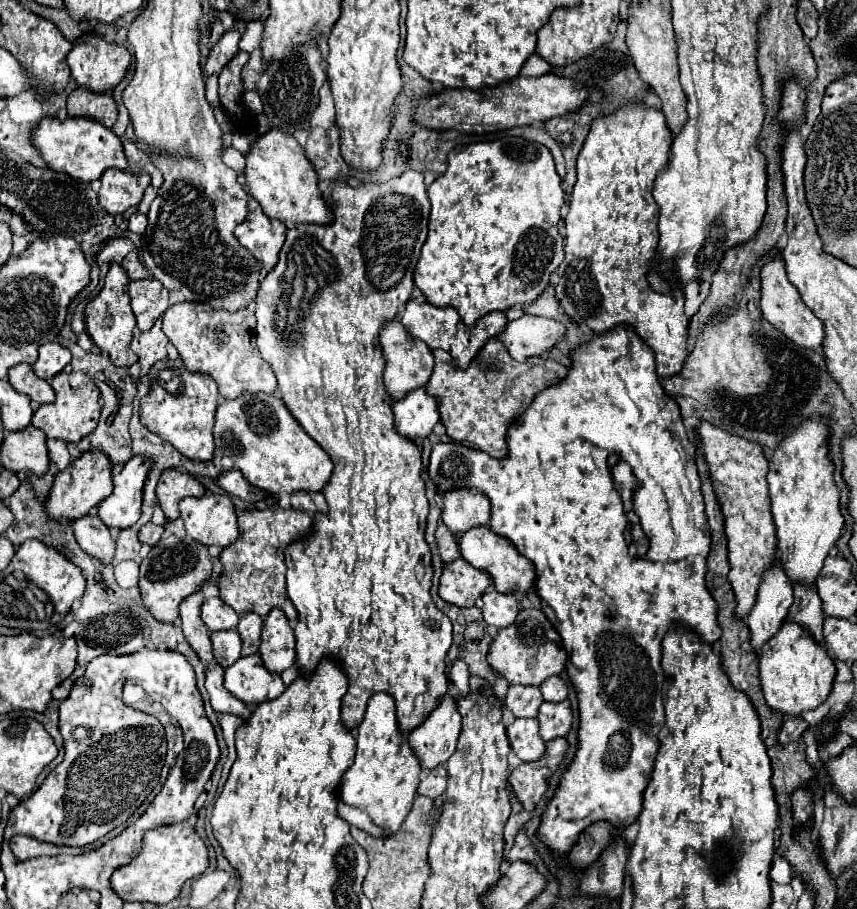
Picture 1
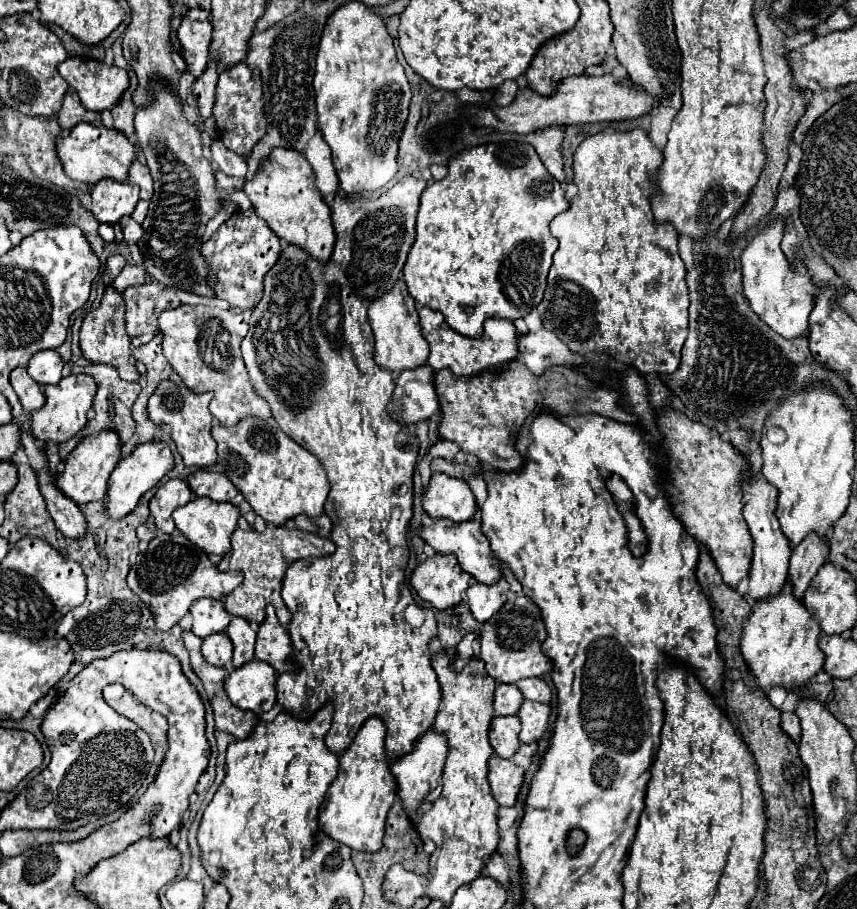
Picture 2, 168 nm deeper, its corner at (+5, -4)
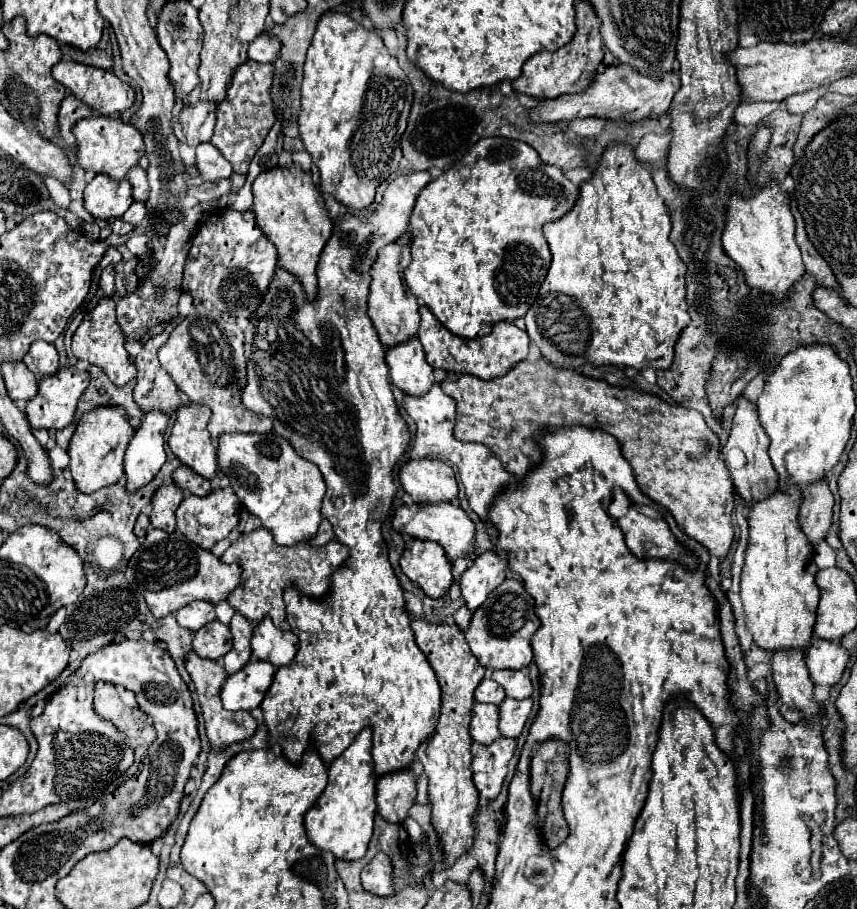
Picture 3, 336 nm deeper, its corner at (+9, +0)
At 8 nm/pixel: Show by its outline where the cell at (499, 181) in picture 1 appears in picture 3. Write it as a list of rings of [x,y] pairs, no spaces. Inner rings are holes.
[[[489,137],[489,139],[481,139],[475,147],[471,147],[467,151],[467,155],[455,163],[449,171],[445,171],[443,175],[439,175],[437,179],[433,179],[417,197],[417,203],[415,203],[415,209],[413,209],[413,215],[411,215],[411,223],[409,223],[409,231],[411,231],[411,255],[413,255],[413,261],[411,265],[405,269],[405,283],[407,287],[413,291],[413,295],[417,299],[421,299],[429,309],[431,313],[453,333],[453,335],[459,335],[459,337],[465,337],[465,339],[477,339],[477,337],[483,337],[491,331],[491,327],[497,323],[497,321],[515,321],[519,317],[525,317],[525,313],[529,311],[529,307],[535,303],[537,295],[539,295],[539,287],[547,275],[547,269],[551,265],[551,251],[549,251],[549,245],[541,233],[541,227],[549,221],[557,221],[561,219],[563,215],[567,215],[575,203],[579,199],[579,185],[571,183],[563,171],[559,171],[557,167],[551,167],[551,165],[545,165],[537,151],[523,143],[523,141],[515,141],[515,139],[503,139],[503,137]]]

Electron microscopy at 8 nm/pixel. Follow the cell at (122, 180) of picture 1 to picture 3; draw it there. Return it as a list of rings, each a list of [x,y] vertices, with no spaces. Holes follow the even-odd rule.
[[[95,175],[85,187],[85,209],[99,221],[123,217],[133,203],[131,183],[115,181],[107,175]]]

